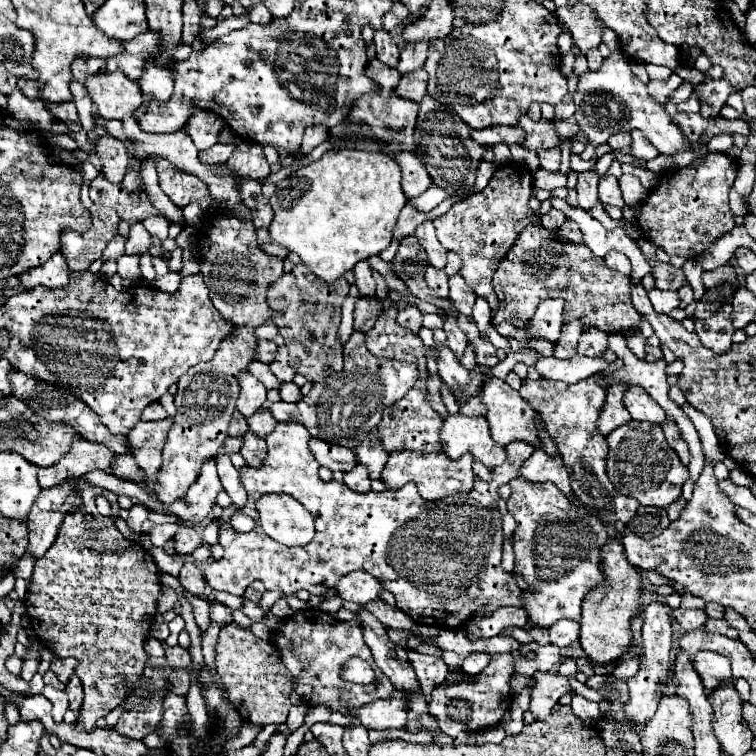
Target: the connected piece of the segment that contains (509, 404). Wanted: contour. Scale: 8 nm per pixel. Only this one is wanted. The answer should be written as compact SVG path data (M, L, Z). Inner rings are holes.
M486 376L478 388L478 398L482 400L482 404L486 404L486 420L490 424L490 432L492 432L492 438L500 444L500 446L506 446L508 442L512 440L524 440L532 446L540 446L540 440L538 440L538 432L536 432L536 424L534 424L534 416L536 416L536 410L524 402L524 398L518 394L518 390L510 388L504 380L496 378L496 376Z

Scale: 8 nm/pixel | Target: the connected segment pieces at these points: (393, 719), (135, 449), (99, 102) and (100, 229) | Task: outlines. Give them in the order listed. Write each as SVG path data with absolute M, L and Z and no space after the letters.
M394 692L390 700L376 700L354 714L362 720L368 730L386 730L386 728L404 728L408 712L408 698L402 692Z
M172 418L156 420L156 422L144 422L140 420L134 430L128 434L128 444L132 448L132 454L138 460L138 466L144 470L146 478L156 484L158 482L158 470L162 464L162 448L166 442L166 434L172 426Z
M102 72L88 78L84 86L104 120L122 120L132 116L142 104L138 82L130 80L122 72Z
M92 206L92 228L84 234L66 230L60 234L60 252L66 258L70 270L88 270L94 260L98 260L112 238L118 236L118 214L106 210L104 206Z

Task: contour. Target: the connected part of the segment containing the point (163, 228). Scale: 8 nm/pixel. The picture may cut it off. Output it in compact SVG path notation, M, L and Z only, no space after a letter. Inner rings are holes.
M152 216L152 218L144 220L142 224L144 224L146 230L148 230L154 238L158 238L160 242L164 242L164 240L168 238L168 226L170 226L170 224L168 224L162 216Z

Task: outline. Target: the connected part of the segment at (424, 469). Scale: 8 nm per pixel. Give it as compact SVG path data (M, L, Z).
M402 450L390 454L384 470L382 470L382 482L390 490L402 488L406 482L416 482L418 492L426 500L442 500L446 496L454 496L460 492L470 492L474 486L474 472L472 472L472 454L464 454L458 460L446 458L446 454L424 454L418 450Z

